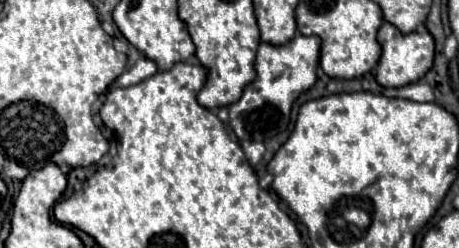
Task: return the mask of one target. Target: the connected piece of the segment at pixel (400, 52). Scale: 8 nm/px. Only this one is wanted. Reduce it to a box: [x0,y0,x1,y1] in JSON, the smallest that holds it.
[375,22,435,88]

